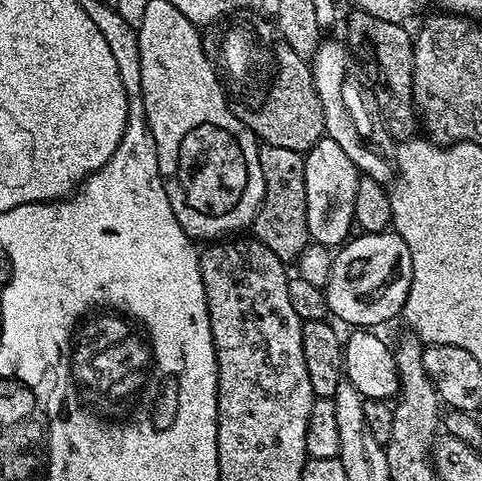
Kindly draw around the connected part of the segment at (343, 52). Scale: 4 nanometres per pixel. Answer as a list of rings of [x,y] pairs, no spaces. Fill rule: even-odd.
[[[323,39],[318,42],[310,67],[314,82],[316,83],[316,95],[320,95],[320,107],[324,107],[325,136],[332,139],[352,159],[359,174],[363,177],[371,177],[377,185],[389,186],[396,176],[396,166],[389,156],[386,157],[374,145],[369,145],[367,134],[356,127],[356,119],[352,119],[352,111],[348,111],[348,103],[344,103],[344,95],[348,92],[346,76],[350,73],[350,53],[338,41]]]

